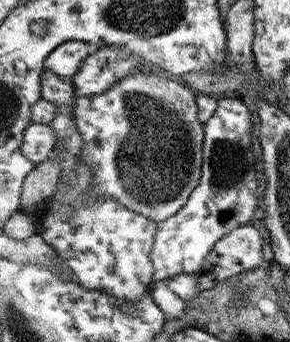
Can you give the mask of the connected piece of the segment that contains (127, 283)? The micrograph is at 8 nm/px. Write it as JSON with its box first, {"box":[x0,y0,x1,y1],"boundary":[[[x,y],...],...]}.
{"box":[38,70,158,301],"boundary":[[[44,70],[41,79],[43,99],[62,109],[57,119],[49,124],[56,130],[57,145],[60,145],[58,157],[62,178],[57,189],[58,192],[64,191],[64,196],[45,206],[44,214],[38,219],[38,233],[73,269],[82,287],[106,291],[127,301],[139,301],[147,293],[157,292],[151,251],[155,247],[158,222],[128,209],[111,197],[89,193],[94,187],[93,169],[81,159],[84,140],[75,120],[78,97],[75,97],[73,77]]]}

